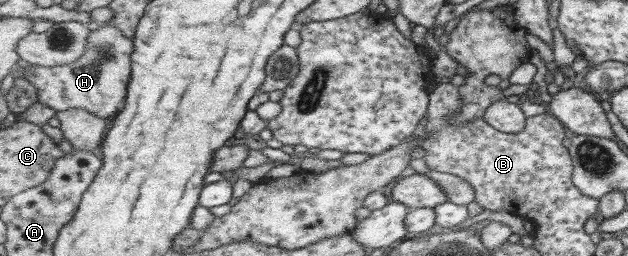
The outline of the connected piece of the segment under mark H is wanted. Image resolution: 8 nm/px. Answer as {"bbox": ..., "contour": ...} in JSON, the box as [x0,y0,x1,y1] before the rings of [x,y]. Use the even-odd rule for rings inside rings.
{"bbox":[19,22,135,119],"contour":[[[106,22],[106,24],[91,30],[87,53],[78,61],[56,67],[32,66],[28,72],[20,74],[19,77],[30,80],[36,86],[39,101],[54,108],[55,111],[85,109],[98,117],[112,119],[127,101],[129,83],[133,74],[132,54],[134,51],[135,42],[133,38],[126,37],[117,27]]]}

